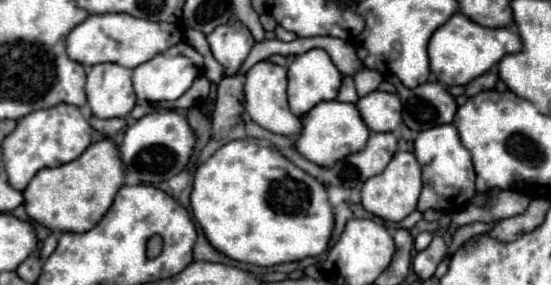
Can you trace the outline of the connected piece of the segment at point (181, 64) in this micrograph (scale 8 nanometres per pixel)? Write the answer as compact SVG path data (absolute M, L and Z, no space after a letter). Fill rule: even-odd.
M181 42L181 44L171 46L167 52L153 56L149 62L139 64L133 70L133 90L138 101L171 102L189 90L189 86L201 74L201 70L203 70L203 58L199 56L199 52L191 48L189 44Z

